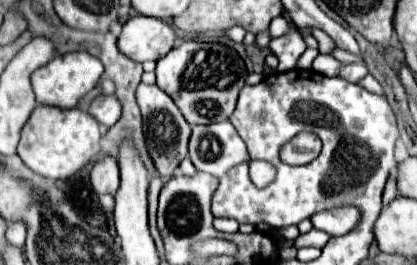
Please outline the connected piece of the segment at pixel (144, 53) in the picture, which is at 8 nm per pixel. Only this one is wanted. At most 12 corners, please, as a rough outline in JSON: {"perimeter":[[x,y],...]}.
{"perimeter":[[150,16],[124,24],[116,44],[128,58],[166,56],[174,28]]}

